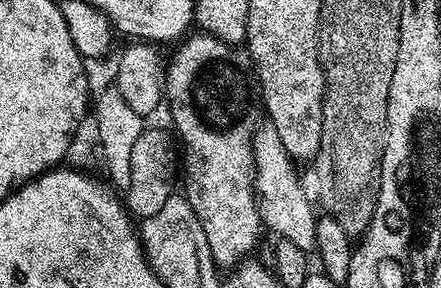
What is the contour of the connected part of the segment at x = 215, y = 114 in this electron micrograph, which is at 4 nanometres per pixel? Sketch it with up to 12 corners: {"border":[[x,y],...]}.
{"border":[[187,35],[164,72],[185,198],[230,270],[264,235],[245,47]]}

